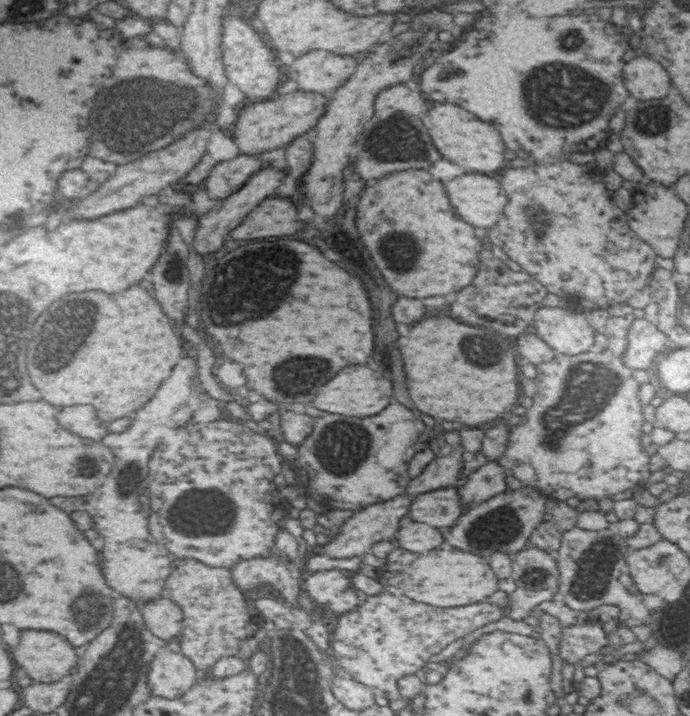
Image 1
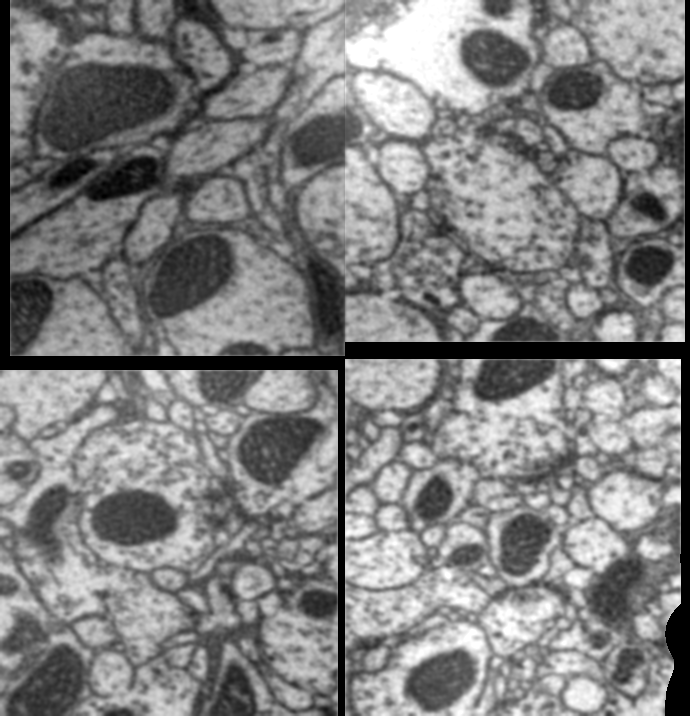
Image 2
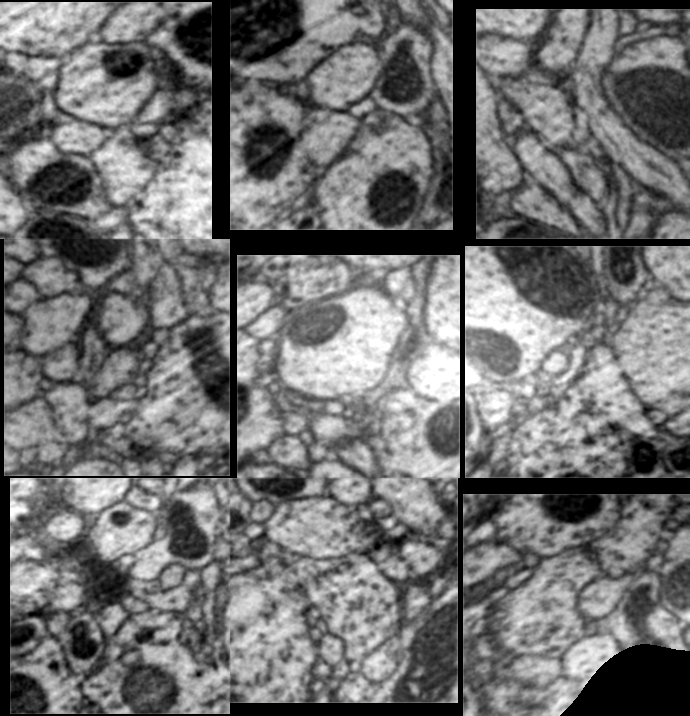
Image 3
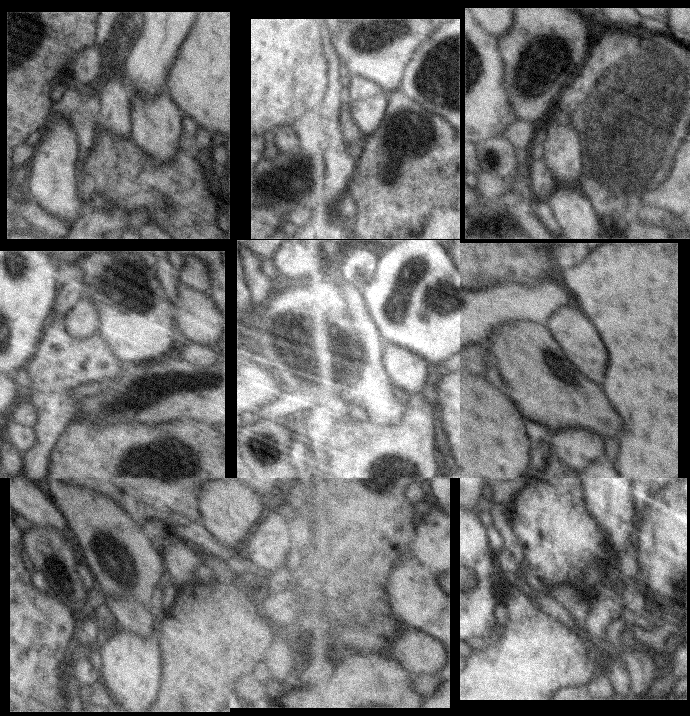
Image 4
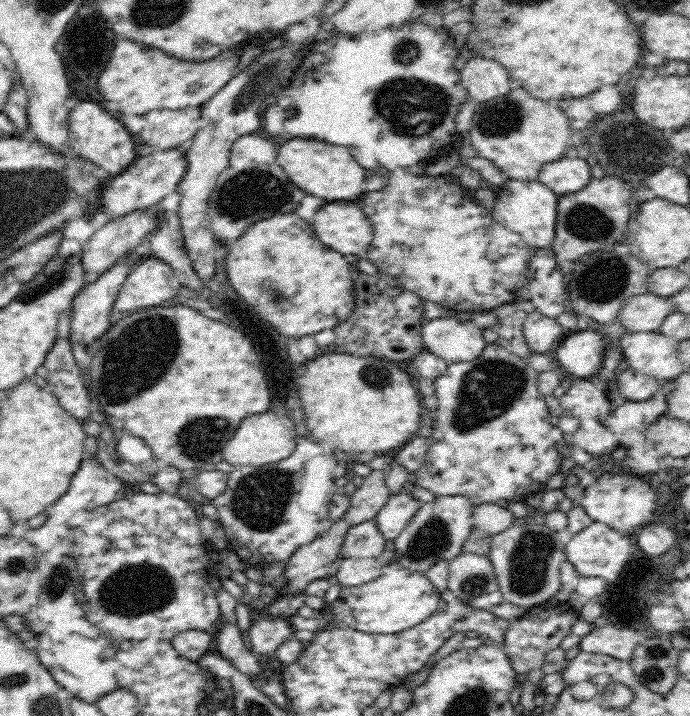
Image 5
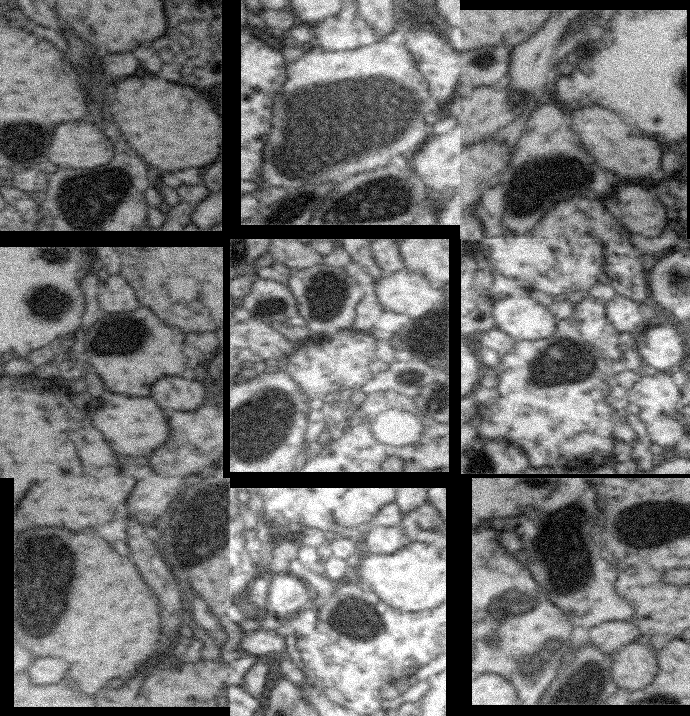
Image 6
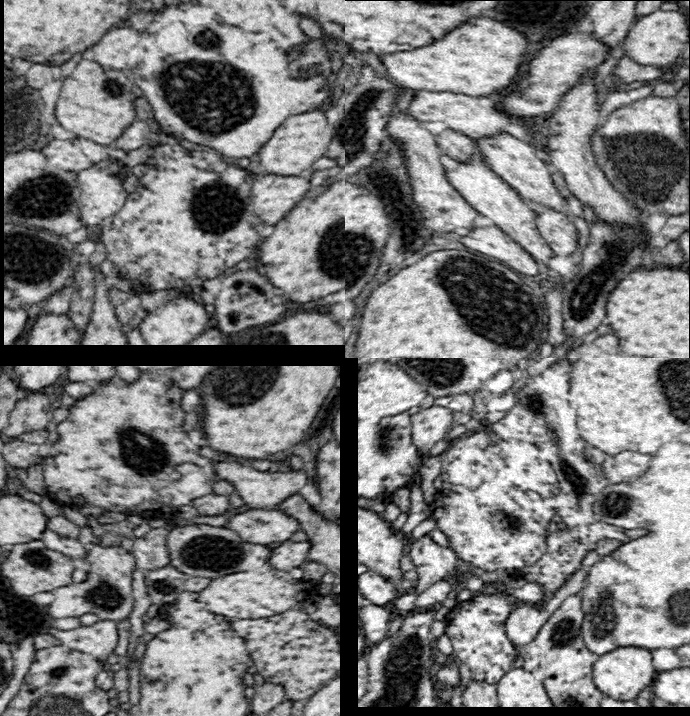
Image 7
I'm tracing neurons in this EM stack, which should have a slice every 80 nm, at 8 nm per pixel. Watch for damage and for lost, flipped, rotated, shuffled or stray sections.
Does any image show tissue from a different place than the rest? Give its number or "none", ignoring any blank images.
4

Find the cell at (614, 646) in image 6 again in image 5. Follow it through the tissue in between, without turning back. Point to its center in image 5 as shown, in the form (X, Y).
(120, 706)

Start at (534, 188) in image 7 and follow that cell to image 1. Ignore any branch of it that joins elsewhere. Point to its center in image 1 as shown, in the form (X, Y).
(261, 127)

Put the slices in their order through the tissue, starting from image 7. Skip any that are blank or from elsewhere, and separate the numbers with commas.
7, 3, 1, 5, 2, 6

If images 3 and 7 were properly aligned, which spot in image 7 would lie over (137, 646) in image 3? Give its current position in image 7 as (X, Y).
(50, 682)

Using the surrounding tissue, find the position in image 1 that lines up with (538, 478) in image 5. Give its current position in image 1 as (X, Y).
(618, 483)

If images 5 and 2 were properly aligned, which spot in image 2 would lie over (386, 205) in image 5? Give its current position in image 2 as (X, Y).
(449, 151)

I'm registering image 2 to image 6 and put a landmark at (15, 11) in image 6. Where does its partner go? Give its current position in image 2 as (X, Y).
(254, 230)

